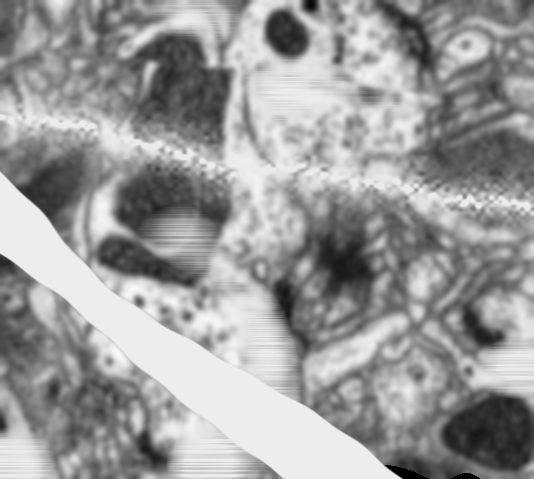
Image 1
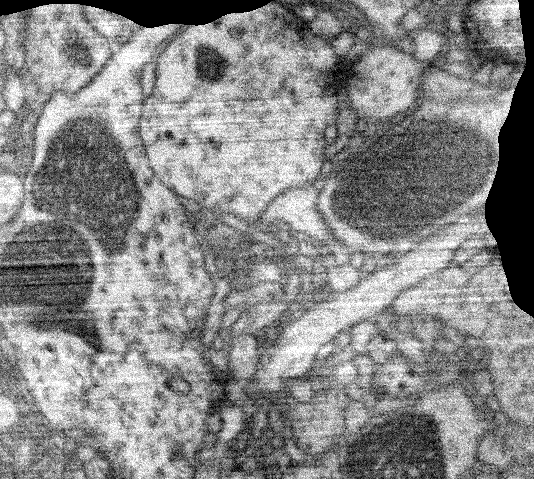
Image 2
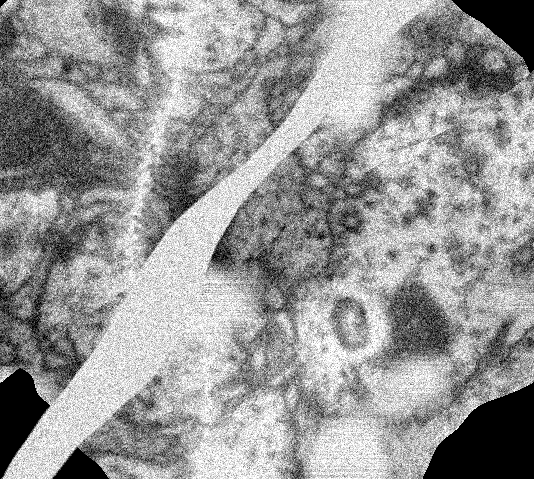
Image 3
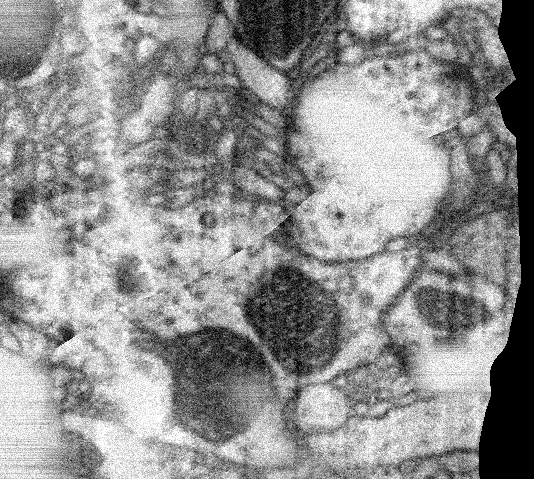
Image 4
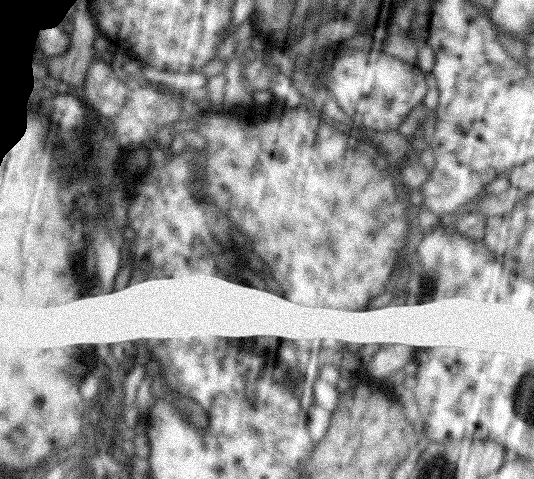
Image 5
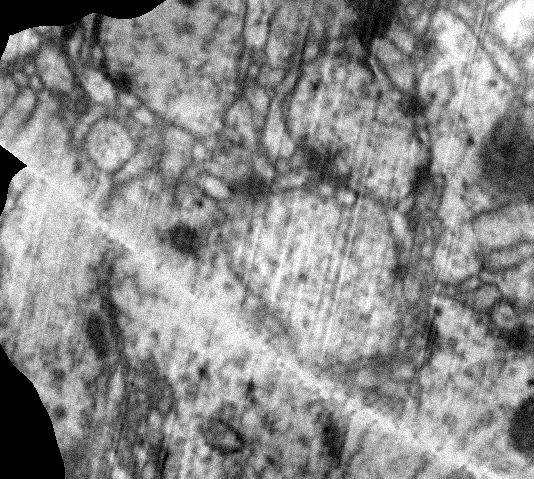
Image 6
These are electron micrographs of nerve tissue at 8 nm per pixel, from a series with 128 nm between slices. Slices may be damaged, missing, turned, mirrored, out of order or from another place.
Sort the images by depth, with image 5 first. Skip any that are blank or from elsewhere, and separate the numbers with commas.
5, 6, 3, 4, 2, 1

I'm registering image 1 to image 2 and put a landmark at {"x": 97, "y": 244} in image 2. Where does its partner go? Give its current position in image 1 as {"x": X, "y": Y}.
{"x": 199, "y": 198}

